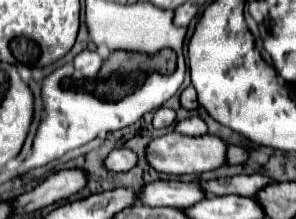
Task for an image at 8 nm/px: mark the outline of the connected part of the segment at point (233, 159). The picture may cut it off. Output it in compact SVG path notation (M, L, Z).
M228 145L228 157L226 163L228 165L236 165L236 163L244 163L248 159L248 153L244 147L236 147L236 145Z

